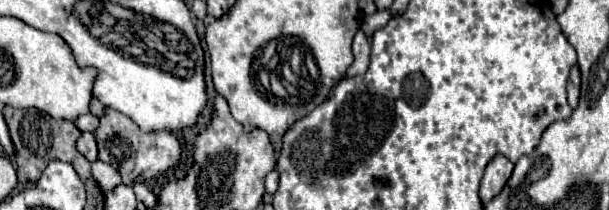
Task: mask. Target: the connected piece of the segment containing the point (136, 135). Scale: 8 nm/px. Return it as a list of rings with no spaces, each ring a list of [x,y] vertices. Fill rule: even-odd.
[[[107,108],[107,114],[101,118],[101,126],[97,128],[95,138],[99,146],[99,160],[117,168],[123,184],[127,186],[161,176],[169,168],[177,166],[183,156],[181,144],[171,132],[143,132],[129,116],[111,108]]]

